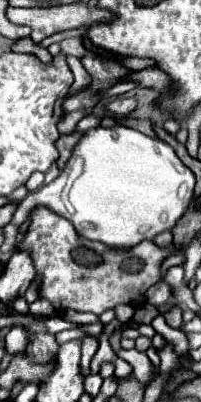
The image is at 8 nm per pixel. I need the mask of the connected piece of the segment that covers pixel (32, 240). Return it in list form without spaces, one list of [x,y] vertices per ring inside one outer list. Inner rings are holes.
[[[36,207],[30,213],[30,227],[24,241],[18,245],[30,247],[36,273],[42,275],[40,295],[48,299],[56,311],[90,311],[100,315],[114,309],[120,303],[140,305],[146,301],[146,291],[162,279],[160,267],[166,257],[170,257],[176,247],[158,247],[152,241],[142,241],[132,249],[116,249],[90,241],[76,233],[74,225],[64,217],[56,215],[48,207]],[[134,255],[134,271],[132,271]]]

